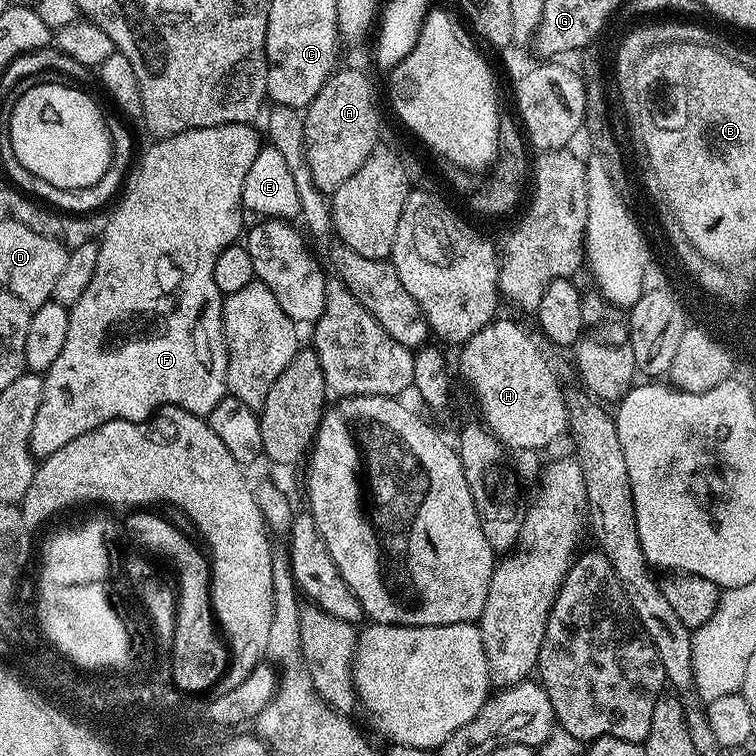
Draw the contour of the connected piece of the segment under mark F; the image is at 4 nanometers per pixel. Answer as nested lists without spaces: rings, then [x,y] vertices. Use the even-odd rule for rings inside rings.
[[[223,124],[186,130],[176,136],[165,136],[152,142],[156,144],[150,145],[145,150],[140,165],[138,165],[138,160],[135,165],[136,173],[134,173],[134,168],[127,181],[126,191],[119,197],[120,205],[113,211],[111,210],[109,225],[106,226],[104,235],[98,240],[100,249],[98,250],[98,266],[94,266],[94,278],[90,278],[90,286],[86,286],[82,298],[78,298],[78,302],[72,305],[68,313],[70,330],[66,330],[66,343],[62,345],[62,354],[54,358],[54,362],[44,376],[42,402],[38,406],[38,414],[34,416],[34,430],[30,434],[33,456],[43,458],[54,454],[62,450],[66,442],[74,442],[74,438],[111,420],[140,422],[148,419],[153,412],[159,412],[160,409],[169,406],[207,418],[210,410],[214,410],[214,406],[222,402],[228,390],[226,382],[228,351],[224,341],[224,301],[218,286],[214,286],[214,262],[218,262],[218,254],[222,254],[222,250],[226,250],[241,239],[242,229],[245,227],[246,209],[242,202],[242,186],[246,183],[246,173],[254,163],[254,158],[258,158],[262,147],[261,133],[256,133],[254,129],[252,124]]]

